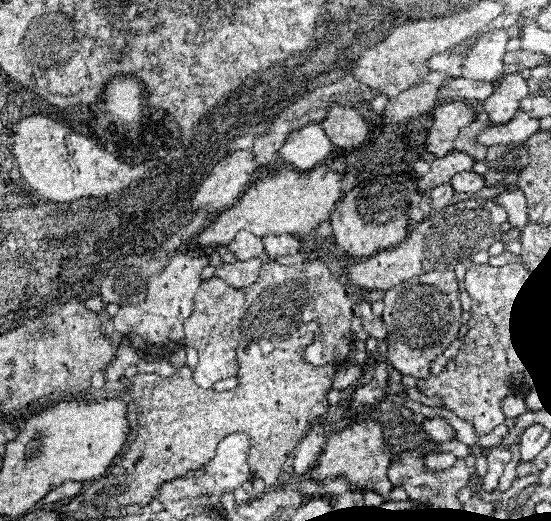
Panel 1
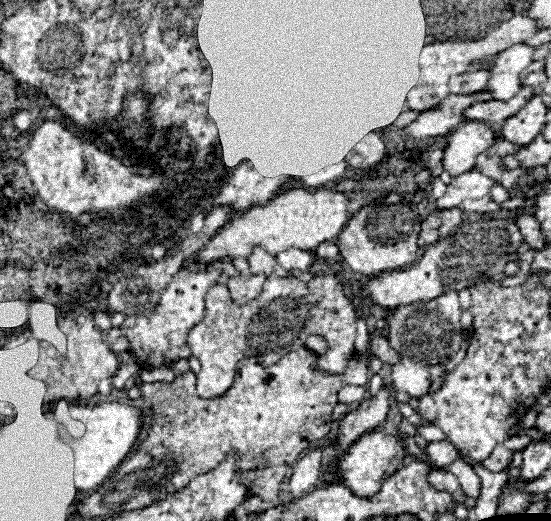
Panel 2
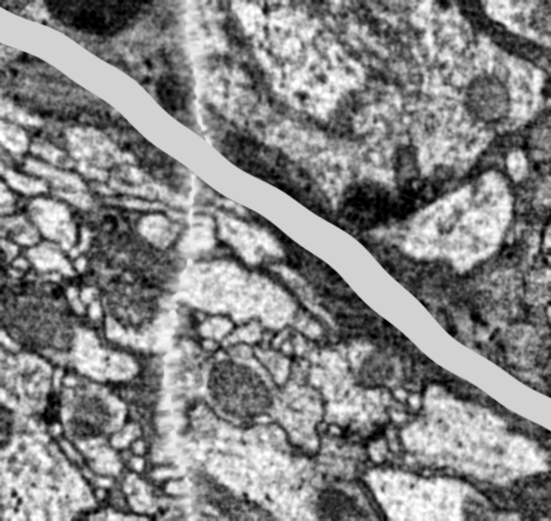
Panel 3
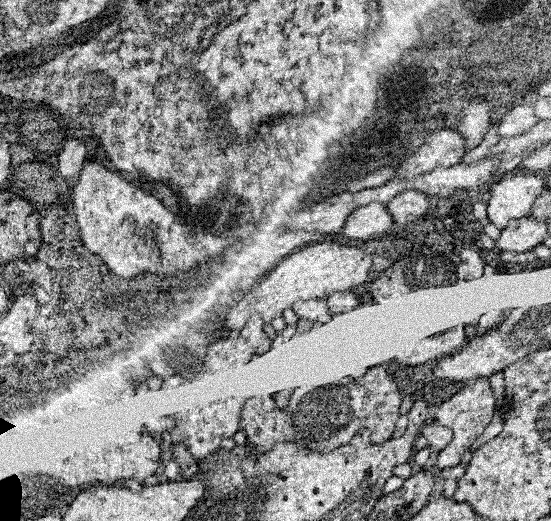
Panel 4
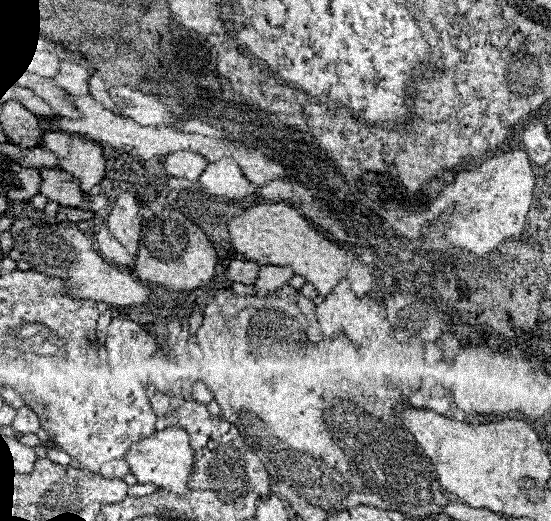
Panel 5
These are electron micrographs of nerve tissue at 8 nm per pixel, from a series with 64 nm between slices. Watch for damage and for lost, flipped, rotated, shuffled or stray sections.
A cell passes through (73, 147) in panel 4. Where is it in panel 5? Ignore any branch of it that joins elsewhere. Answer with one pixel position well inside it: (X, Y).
(538, 144)

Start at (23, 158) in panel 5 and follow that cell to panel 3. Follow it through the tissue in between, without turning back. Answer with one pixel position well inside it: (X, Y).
(25, 236)

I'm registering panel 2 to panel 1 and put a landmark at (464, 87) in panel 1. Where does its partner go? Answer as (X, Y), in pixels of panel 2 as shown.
(479, 109)

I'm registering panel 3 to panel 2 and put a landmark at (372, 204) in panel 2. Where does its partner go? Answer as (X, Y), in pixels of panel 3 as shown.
(150, 282)

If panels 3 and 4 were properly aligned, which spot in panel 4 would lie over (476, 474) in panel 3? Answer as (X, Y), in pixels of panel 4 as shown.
(82, 482)

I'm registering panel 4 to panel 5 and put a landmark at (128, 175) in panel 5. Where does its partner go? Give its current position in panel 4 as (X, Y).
(467, 219)

